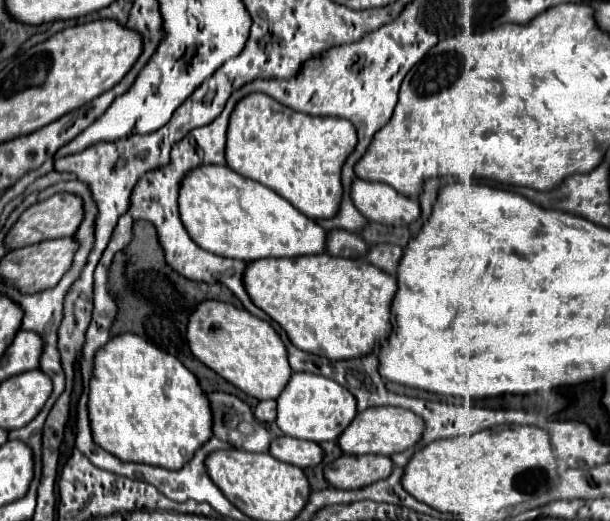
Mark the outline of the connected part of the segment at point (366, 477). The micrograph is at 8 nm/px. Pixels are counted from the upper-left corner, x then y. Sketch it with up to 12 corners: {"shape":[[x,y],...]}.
{"shape":[[341,455],[325,467],[337,489],[389,477],[391,457]]}

